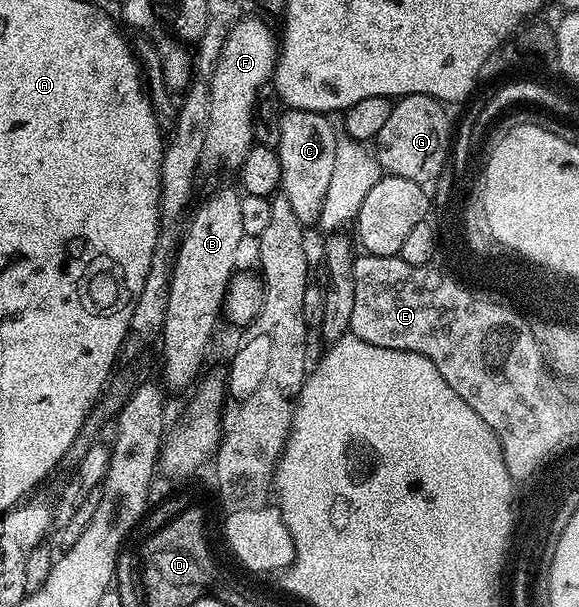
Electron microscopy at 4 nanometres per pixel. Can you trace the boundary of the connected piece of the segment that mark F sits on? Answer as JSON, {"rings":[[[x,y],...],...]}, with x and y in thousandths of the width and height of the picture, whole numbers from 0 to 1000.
{"rings":[[[428,26],[413,33],[396,54],[377,89],[364,137],[364,175],[358,227],[352,232],[356,257],[394,265],[409,275],[437,237],[435,201],[442,196],[442,171],[456,148],[454,138],[470,132],[478,105],[478,61],[454,35]]]}

